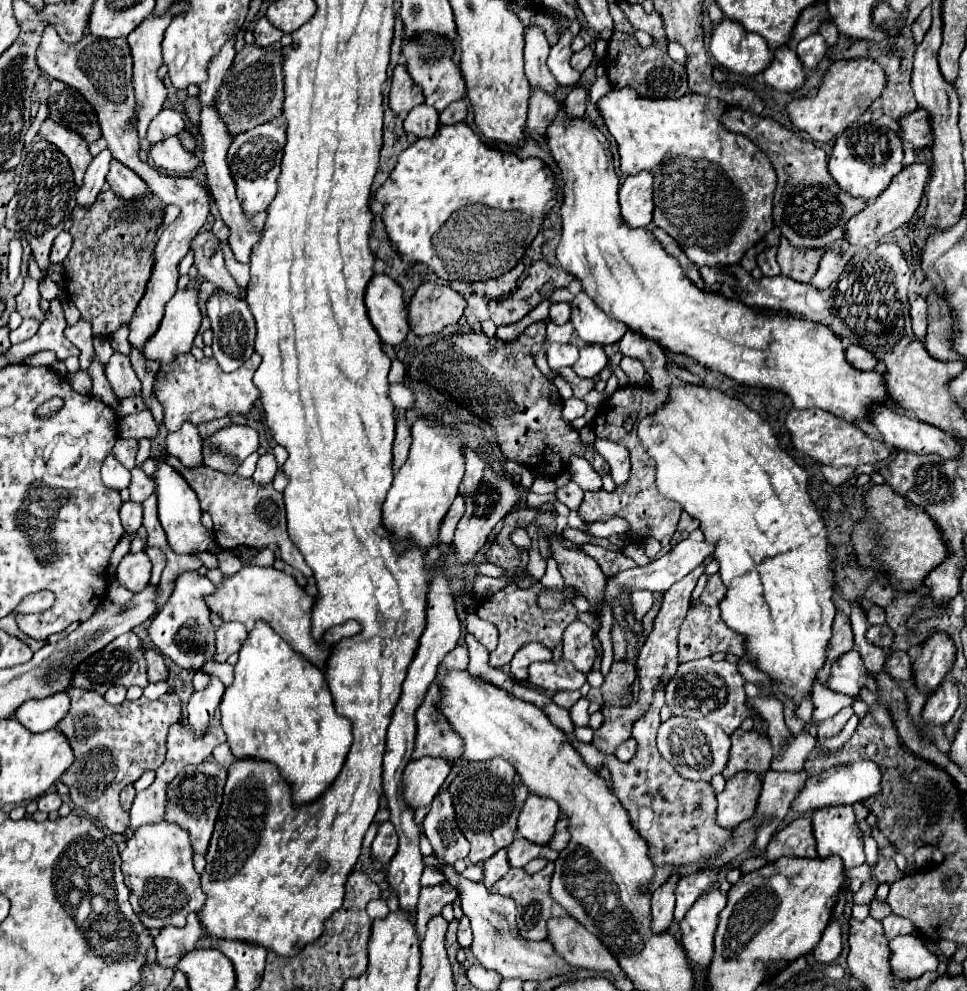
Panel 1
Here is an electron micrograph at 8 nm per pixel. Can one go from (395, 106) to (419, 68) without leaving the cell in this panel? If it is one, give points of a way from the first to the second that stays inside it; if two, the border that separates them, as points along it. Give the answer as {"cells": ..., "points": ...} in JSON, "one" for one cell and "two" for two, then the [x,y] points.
{"cells":"two","points":[[405,65],[412,80],[422,87],[425,103]]}

